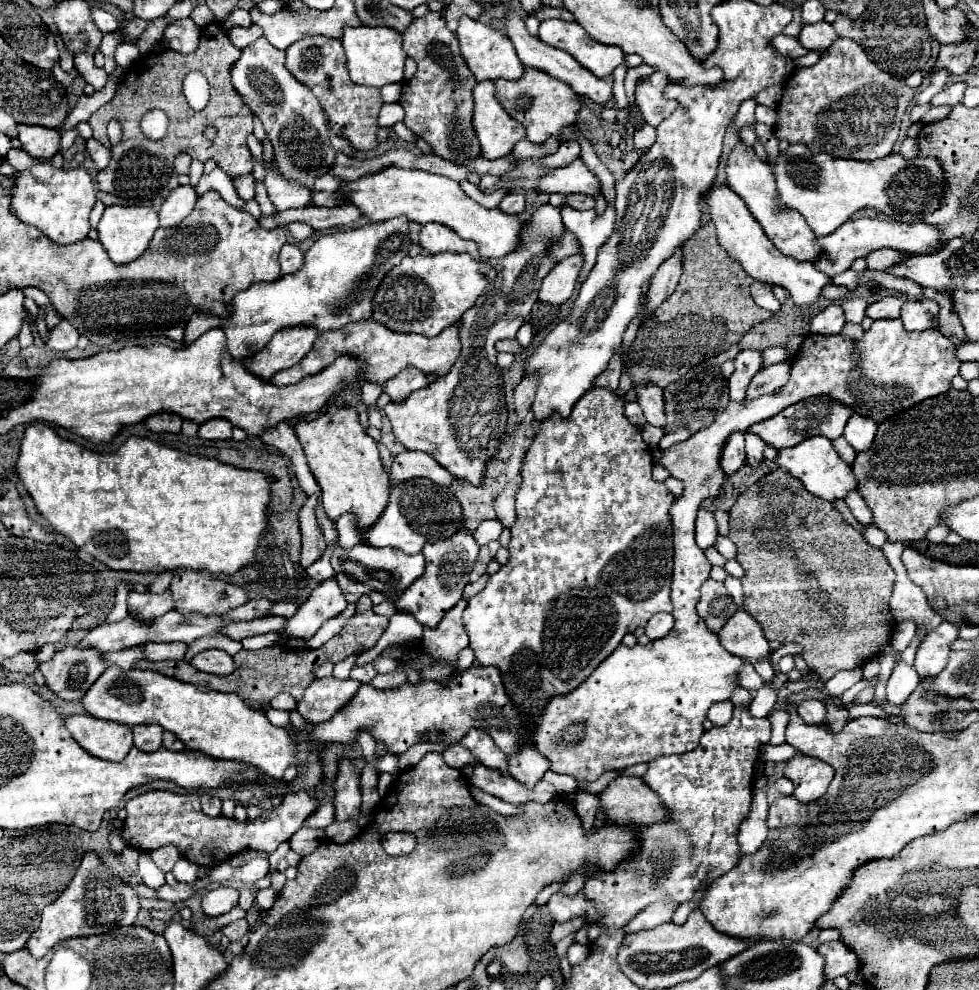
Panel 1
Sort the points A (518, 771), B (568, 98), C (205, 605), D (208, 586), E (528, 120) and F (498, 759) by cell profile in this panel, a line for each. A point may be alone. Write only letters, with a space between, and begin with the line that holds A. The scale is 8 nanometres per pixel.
A
B E
C D
F

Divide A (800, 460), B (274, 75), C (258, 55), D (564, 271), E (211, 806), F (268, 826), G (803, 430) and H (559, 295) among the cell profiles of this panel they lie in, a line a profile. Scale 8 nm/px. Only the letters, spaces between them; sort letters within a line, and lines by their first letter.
A
B C
D H
E
F
G

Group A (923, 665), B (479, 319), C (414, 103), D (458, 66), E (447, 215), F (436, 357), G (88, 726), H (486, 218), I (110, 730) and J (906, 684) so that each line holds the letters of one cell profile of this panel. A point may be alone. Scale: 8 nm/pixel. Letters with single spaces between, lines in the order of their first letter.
A
B
C D
E H
F
G I
J

